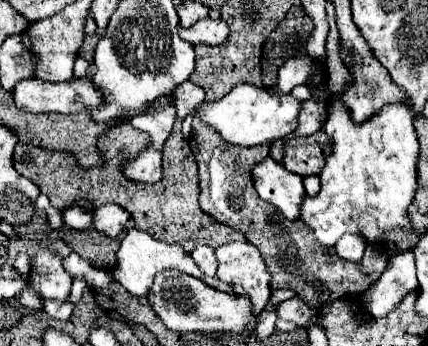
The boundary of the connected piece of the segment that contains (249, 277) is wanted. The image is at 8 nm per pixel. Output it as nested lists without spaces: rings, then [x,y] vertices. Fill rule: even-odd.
[[[232,241],[216,249],[218,279],[232,287],[232,293],[246,295],[252,301],[254,315],[260,315],[270,301],[270,271],[260,251],[248,241]]]

